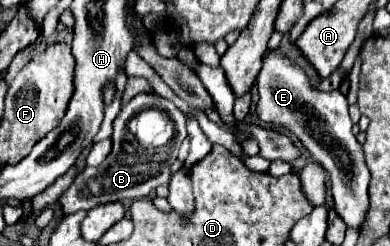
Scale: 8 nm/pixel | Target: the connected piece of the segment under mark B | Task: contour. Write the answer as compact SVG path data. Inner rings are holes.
M137 94L135 98L131 98L129 104L125 104L121 108L119 116L113 122L113 136L111 136L113 138L113 150L111 150L111 154L97 168L85 166L85 170L61 194L59 206L61 206L63 214L75 214L77 210L91 210L93 206L99 206L101 202L109 202L109 200L141 200L141 198L149 196L149 192L155 190L157 186L169 184L171 164L177 160L177 152L181 148L181 142L187 138L187 130L185 130L183 112L175 110L175 108L167 108L167 106L171 106L171 104L167 100L155 96L155 94ZM149 106L159 106L159 108L167 110L169 118L175 124L175 134L173 134L173 138L169 138L169 142L165 142L165 148L145 148L127 130L127 120L133 118L139 110L149 108Z

